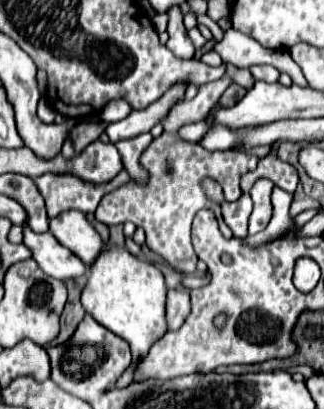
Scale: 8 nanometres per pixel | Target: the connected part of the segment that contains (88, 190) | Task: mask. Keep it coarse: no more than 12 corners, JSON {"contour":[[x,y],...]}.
{"contour":[[126,171],[106,185],[72,175],[34,179],[48,217],[68,209],[94,213],[108,191],[126,185]]}

